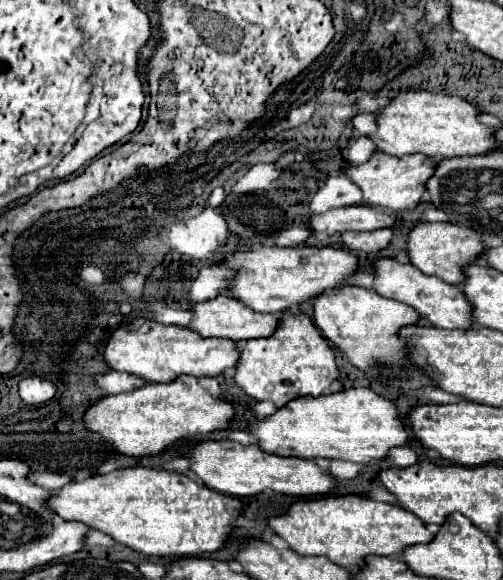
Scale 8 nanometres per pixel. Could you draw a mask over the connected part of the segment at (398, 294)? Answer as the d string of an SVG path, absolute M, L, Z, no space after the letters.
M379 257L373 261L373 279L375 279L373 291L413 307L429 325L435 325L441 329L461 329L461 327L473 325L471 305L463 297L461 289L457 285L449 285L437 277L423 275L411 263L399 263L391 257Z

